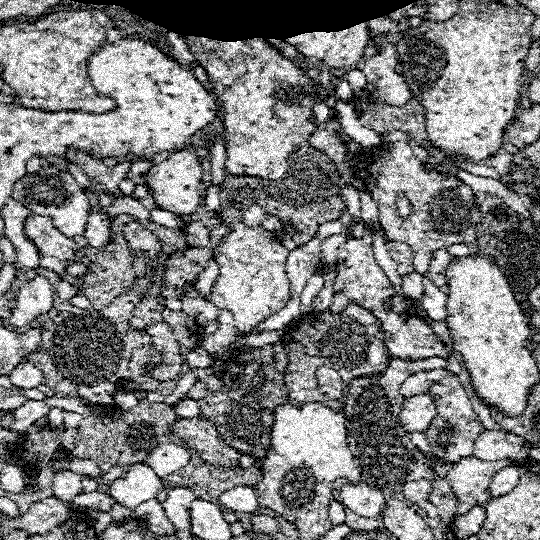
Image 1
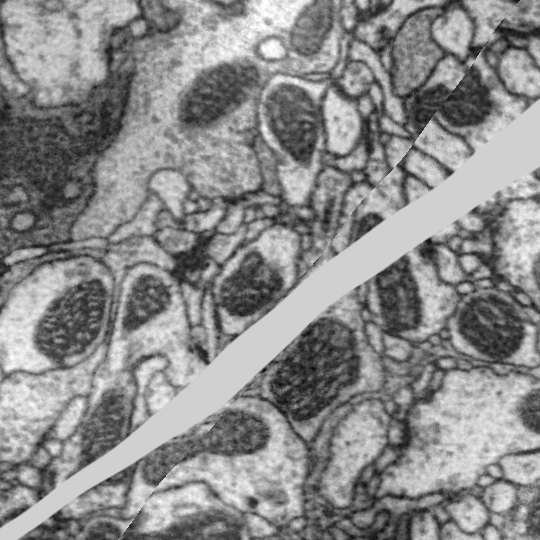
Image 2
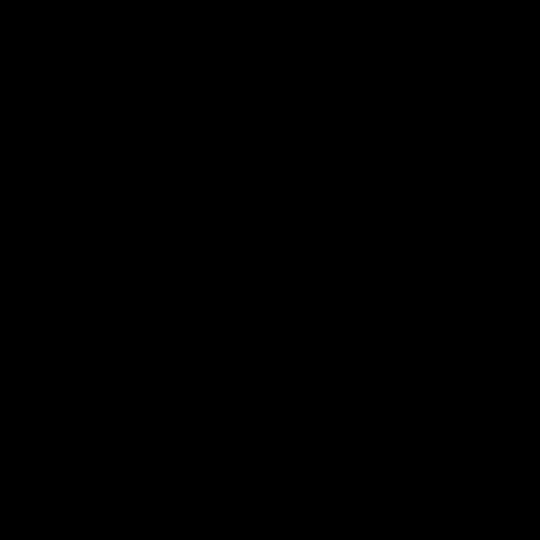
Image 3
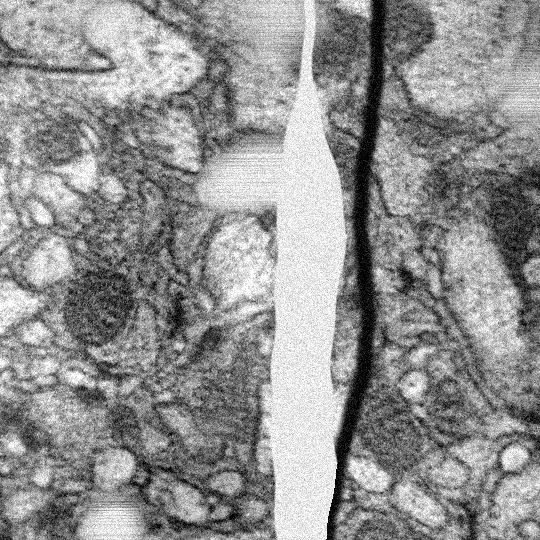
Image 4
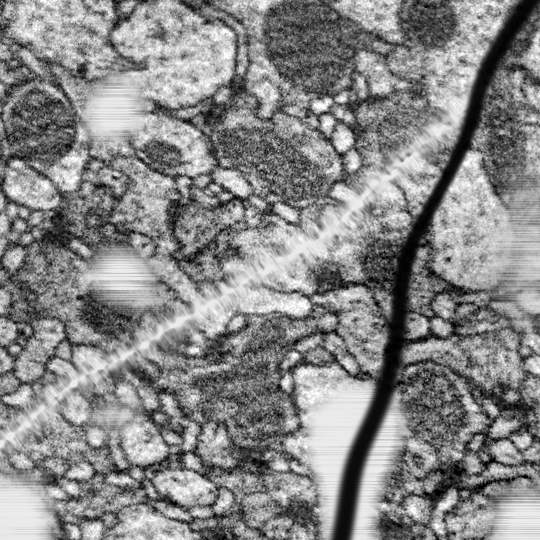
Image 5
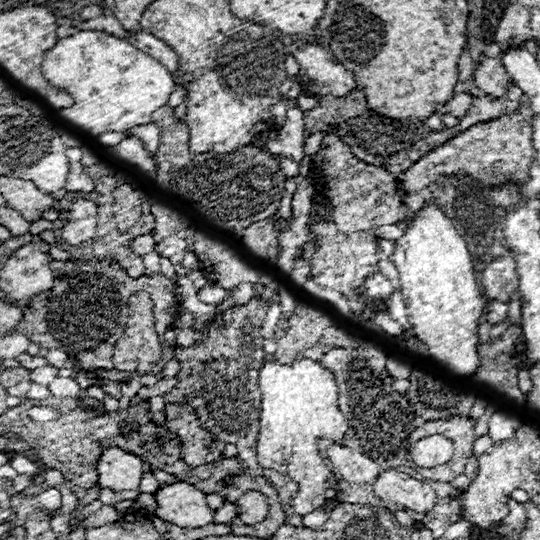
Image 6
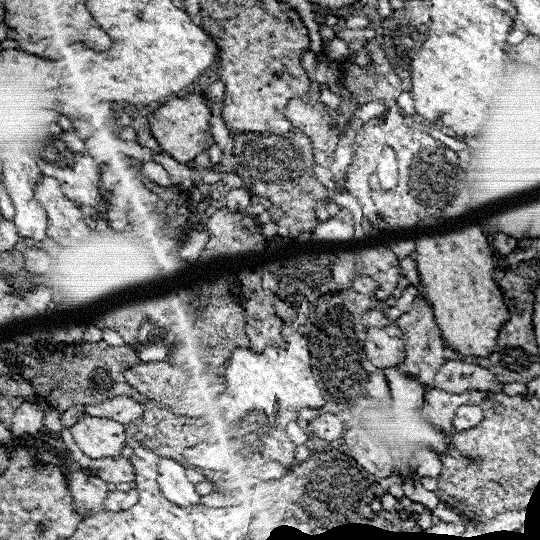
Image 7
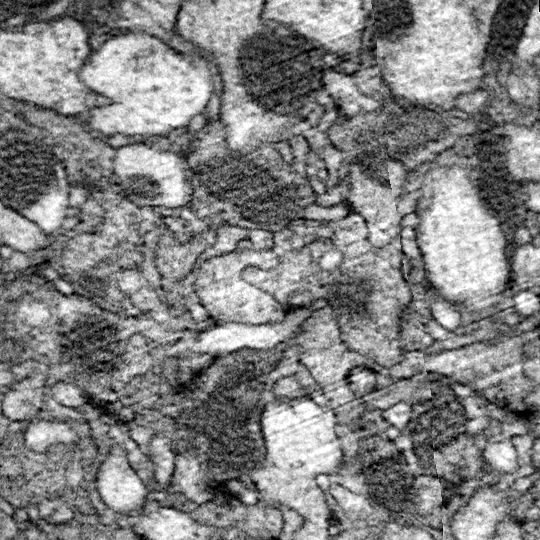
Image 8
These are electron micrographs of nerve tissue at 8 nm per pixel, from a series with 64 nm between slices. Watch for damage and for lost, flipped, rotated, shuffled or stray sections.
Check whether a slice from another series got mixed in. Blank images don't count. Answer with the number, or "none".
2

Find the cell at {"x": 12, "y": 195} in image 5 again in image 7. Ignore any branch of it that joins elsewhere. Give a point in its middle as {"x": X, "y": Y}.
{"x": 66, "y": 224}

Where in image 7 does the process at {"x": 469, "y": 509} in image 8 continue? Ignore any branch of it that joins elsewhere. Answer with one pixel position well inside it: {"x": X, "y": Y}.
{"x": 493, "y": 470}

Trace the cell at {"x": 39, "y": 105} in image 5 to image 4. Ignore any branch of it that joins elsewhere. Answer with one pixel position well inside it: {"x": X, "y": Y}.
{"x": 60, "y": 146}

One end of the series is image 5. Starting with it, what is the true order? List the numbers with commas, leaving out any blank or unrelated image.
5, 8, 6, 4, 1, 7

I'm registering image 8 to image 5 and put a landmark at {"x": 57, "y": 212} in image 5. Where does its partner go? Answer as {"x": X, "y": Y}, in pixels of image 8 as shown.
{"x": 38, "y": 249}

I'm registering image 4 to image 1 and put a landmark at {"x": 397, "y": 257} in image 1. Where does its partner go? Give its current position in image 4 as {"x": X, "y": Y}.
{"x": 398, "y": 232}

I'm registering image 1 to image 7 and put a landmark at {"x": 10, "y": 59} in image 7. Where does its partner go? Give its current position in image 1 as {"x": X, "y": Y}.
{"x": 7, "y": 115}

